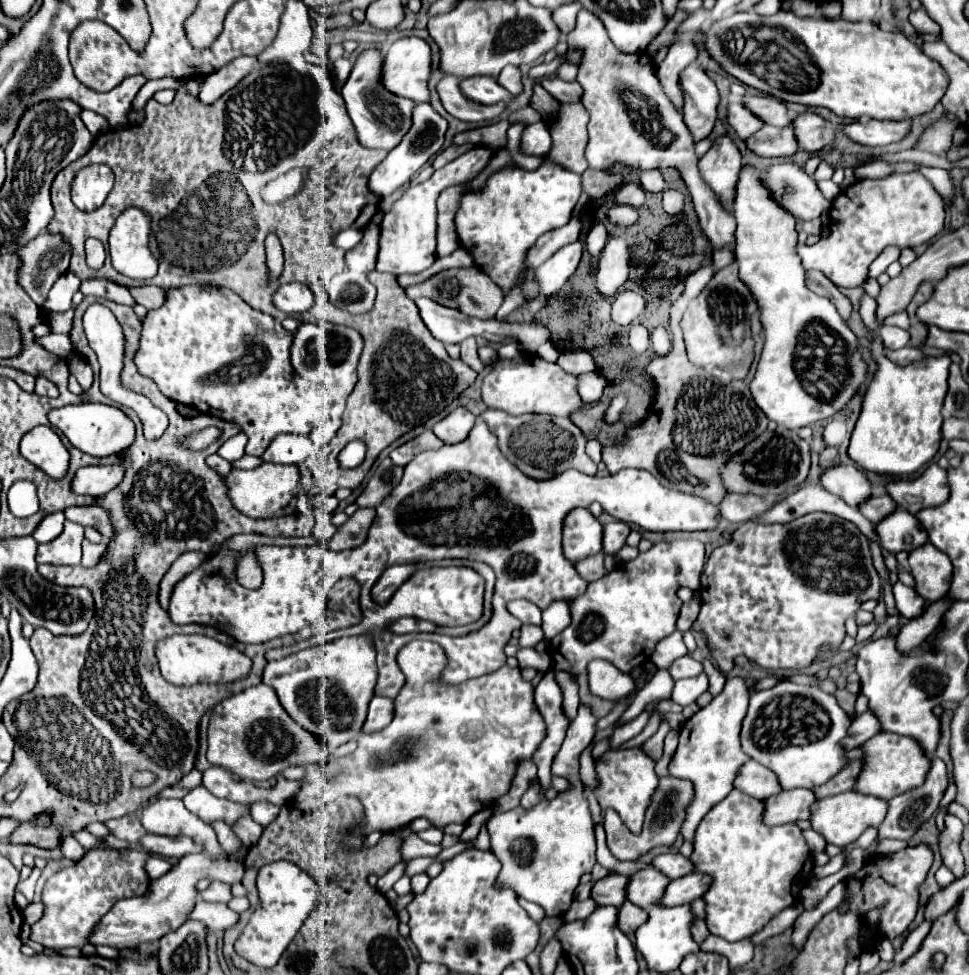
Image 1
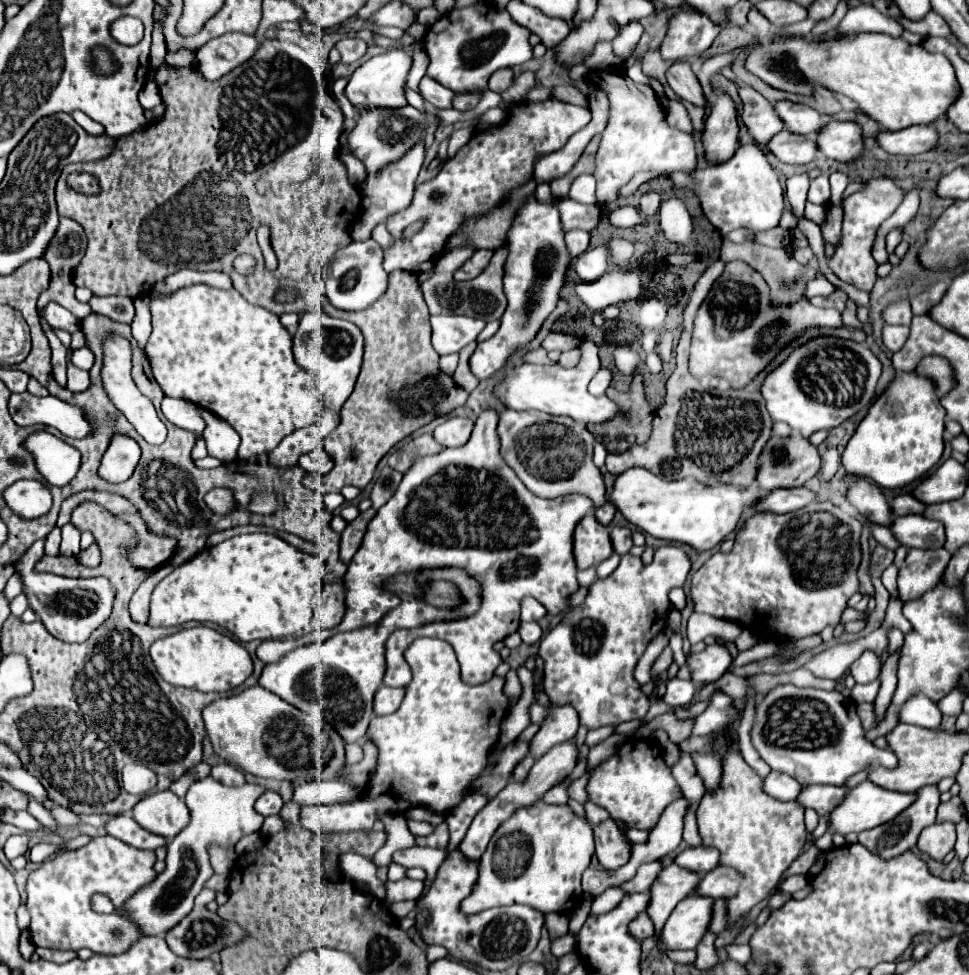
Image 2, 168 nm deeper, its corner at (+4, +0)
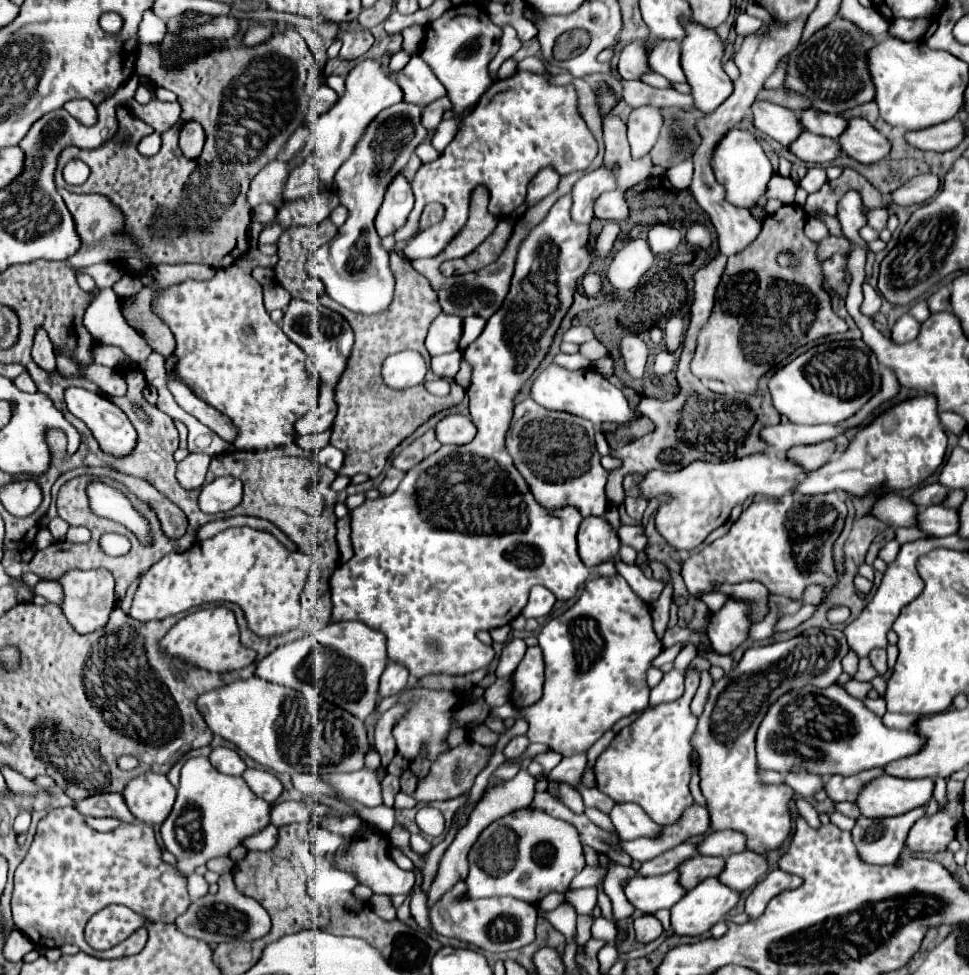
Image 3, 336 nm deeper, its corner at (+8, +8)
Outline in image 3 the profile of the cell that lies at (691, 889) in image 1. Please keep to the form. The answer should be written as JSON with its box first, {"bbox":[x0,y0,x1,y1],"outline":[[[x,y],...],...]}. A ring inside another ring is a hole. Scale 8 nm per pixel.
{"bbox":[720,850,766,892],"outline":[[[744,850],[740,854],[732,854],[726,858],[724,870],[720,872],[720,882],[728,884],[730,888],[736,888],[736,892],[748,890],[762,874],[766,872],[766,858]]]}

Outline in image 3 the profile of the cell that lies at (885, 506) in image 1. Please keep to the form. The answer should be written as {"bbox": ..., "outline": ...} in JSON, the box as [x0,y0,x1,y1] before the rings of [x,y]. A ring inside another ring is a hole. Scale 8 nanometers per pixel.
{"bbox":[910,484,948,508],"outline":[[[928,484],[928,486],[922,486],[922,488],[914,490],[910,500],[918,508],[926,508],[926,506],[932,506],[932,504],[940,504],[944,500],[946,492],[948,492],[948,488],[944,488],[942,484]]]}

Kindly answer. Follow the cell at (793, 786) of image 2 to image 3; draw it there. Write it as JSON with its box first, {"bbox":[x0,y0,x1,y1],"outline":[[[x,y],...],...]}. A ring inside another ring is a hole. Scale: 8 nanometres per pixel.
{"bbox":[784,770,824,798],"outline":[[[800,770],[800,772],[788,772],[788,774],[784,776],[784,784],[788,784],[798,796],[802,796],[802,798],[812,798],[814,792],[822,790],[824,778]]]}

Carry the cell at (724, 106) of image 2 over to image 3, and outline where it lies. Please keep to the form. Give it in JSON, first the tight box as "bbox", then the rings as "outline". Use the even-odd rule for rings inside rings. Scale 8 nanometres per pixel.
{"bbox":[682,22,732,114],"outline":[[[686,22],[686,38],[682,40],[682,68],[688,76],[688,84],[692,86],[694,106],[702,114],[712,114],[730,94],[732,94],[732,80],[722,68],[722,56],[724,56],[724,44],[718,38],[718,34],[710,28],[704,28],[696,22]]]}

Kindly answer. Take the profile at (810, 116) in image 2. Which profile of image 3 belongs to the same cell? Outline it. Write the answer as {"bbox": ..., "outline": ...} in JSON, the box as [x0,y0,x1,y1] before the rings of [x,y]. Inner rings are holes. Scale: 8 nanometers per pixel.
{"bbox":[800,108,846,138],"outline":[[[804,108],[800,112],[800,124],[812,134],[828,136],[828,138],[840,136],[846,128],[846,120],[842,116],[820,112],[816,108]]]}

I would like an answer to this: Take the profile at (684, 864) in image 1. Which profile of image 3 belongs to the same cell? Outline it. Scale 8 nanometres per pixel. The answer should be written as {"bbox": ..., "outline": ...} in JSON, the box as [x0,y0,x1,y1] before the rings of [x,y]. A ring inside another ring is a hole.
{"bbox":[696,830,744,856],"outline":[[[724,830],[724,832],[710,832],[702,842],[696,844],[698,854],[704,856],[732,856],[736,852],[742,852],[744,846],[744,836],[740,832],[732,832],[732,830]]]}

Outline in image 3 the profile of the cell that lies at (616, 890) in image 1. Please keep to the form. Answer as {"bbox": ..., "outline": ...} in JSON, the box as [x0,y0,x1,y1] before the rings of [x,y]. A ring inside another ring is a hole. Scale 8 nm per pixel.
{"bbox":[638,844,696,876],"outline":[[[680,844],[676,848],[662,852],[660,856],[656,856],[652,860],[642,862],[638,874],[640,876],[658,876],[658,874],[664,874],[664,872],[672,872],[674,868],[678,868],[680,862],[684,862],[686,858],[692,858],[694,854],[696,854],[694,844]]]}

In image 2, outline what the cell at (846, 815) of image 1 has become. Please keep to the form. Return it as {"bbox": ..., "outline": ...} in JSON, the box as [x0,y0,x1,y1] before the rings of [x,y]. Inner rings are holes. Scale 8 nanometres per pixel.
{"bbox":[830,780,916,836],"outline":[[[864,780],[862,784],[858,784],[854,790],[850,790],[850,794],[846,796],[846,800],[830,814],[830,828],[842,836],[846,836],[848,832],[862,832],[862,830],[870,830],[874,826],[880,826],[888,820],[894,820],[900,812],[904,812],[912,802],[916,800],[914,792],[892,792],[886,788],[876,786],[870,780]]]}

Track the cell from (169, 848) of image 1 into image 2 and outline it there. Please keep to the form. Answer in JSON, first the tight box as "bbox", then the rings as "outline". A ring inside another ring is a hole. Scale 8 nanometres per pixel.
{"bbox":[104,814,166,850],"outline":[[[128,814],[112,816],[104,824],[104,830],[106,830],[106,834],[110,834],[110,836],[114,836],[114,838],[130,844],[130,846],[142,848],[142,850],[156,850],[158,846],[166,846],[166,838],[144,830]]]}

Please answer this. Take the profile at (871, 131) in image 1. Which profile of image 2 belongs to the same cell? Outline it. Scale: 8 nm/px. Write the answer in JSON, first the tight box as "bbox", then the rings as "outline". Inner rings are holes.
{"bbox":[878,126,938,154],"outline":[[[910,126],[898,132],[880,132],[878,142],[890,154],[924,154],[936,148],[938,132],[934,126]]]}

